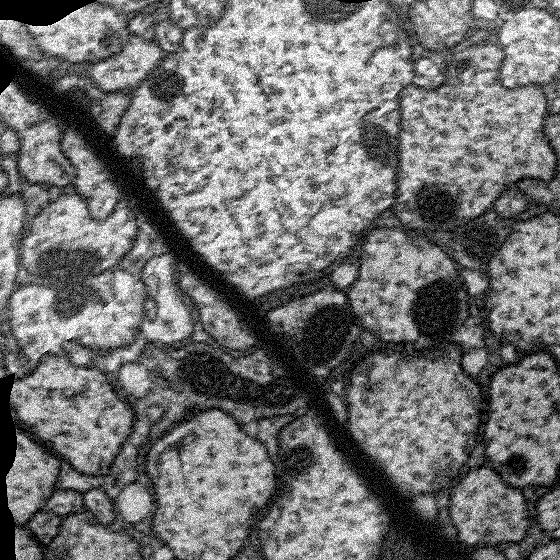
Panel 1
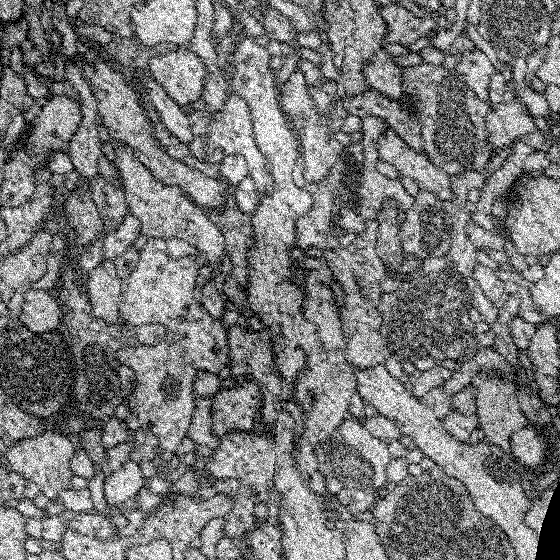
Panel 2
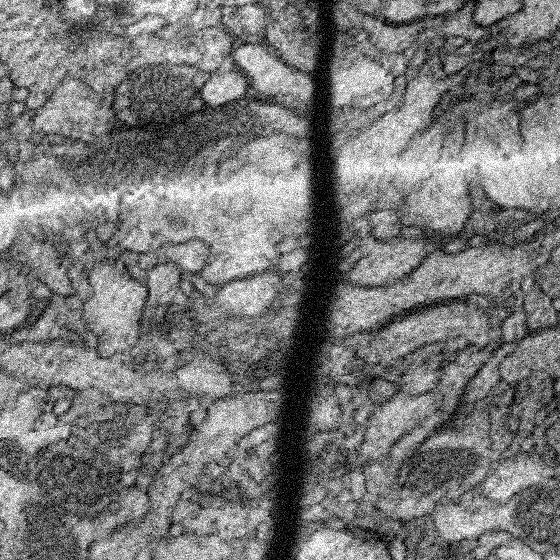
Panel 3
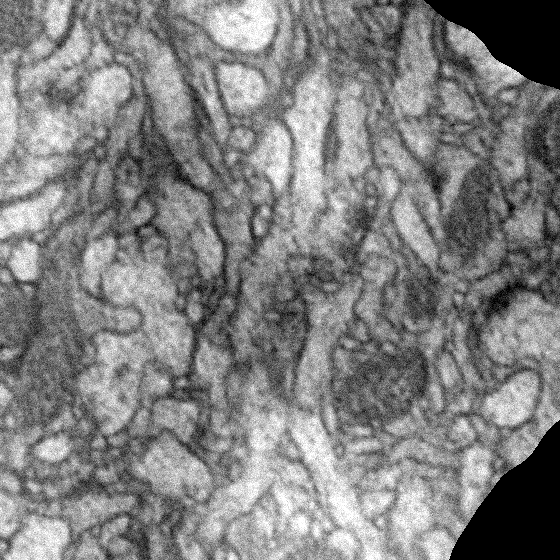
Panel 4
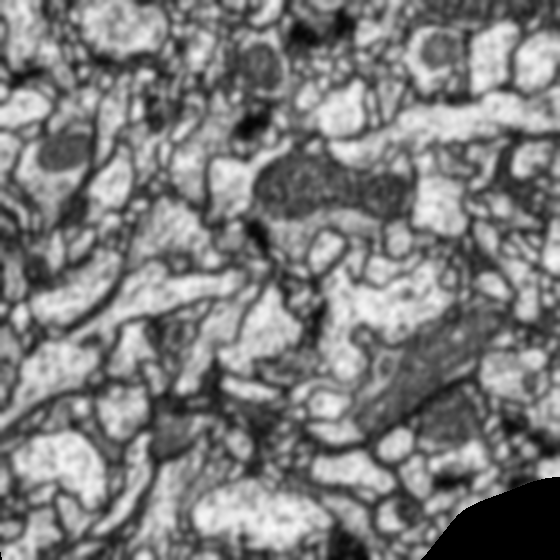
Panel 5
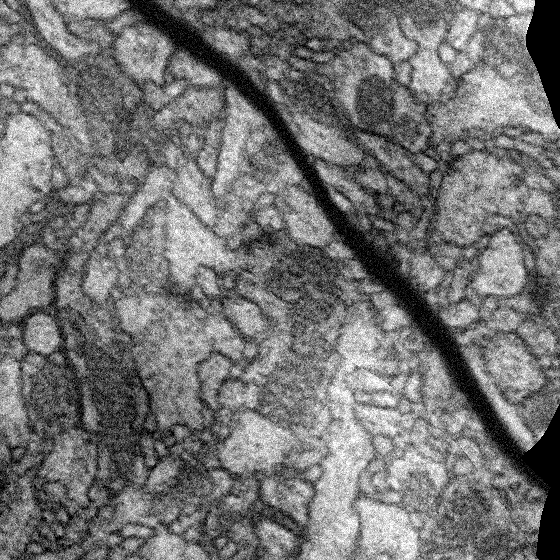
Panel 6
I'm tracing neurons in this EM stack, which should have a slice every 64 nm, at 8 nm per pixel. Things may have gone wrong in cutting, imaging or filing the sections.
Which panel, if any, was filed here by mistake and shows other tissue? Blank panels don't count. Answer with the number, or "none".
1

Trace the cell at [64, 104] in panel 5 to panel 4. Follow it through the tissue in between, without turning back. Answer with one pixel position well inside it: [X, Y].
[483, 261]

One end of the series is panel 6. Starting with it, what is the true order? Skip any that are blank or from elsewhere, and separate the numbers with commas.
6, 5, 3, 4, 2

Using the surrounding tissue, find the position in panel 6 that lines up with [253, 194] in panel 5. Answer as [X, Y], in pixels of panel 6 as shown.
[306, 244]

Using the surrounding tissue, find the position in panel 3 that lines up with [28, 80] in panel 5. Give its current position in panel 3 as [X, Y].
[457, 541]

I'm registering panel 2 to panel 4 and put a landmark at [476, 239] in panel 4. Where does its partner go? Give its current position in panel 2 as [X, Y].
[467, 145]

